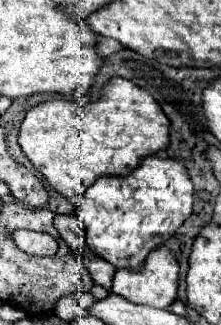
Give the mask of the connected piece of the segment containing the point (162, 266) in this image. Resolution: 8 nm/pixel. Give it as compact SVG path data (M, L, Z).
M159 246L149 252L145 264L139 268L119 268L113 276L111 290L133 304L145 304L151 308L169 308L177 296L177 278L179 278L179 264L175 256L165 248Z

